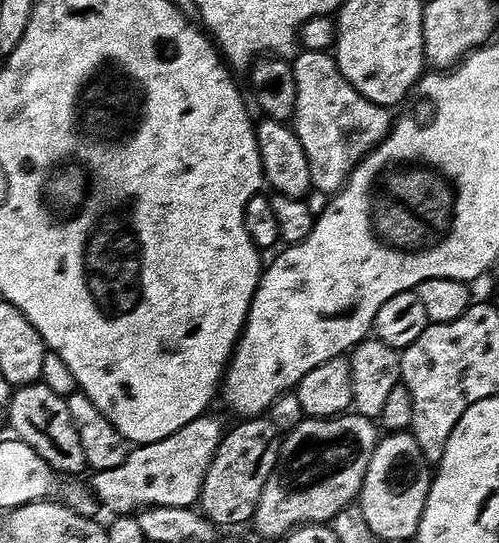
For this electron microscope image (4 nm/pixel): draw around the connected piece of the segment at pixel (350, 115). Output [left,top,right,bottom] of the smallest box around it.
[291,49,390,195]

